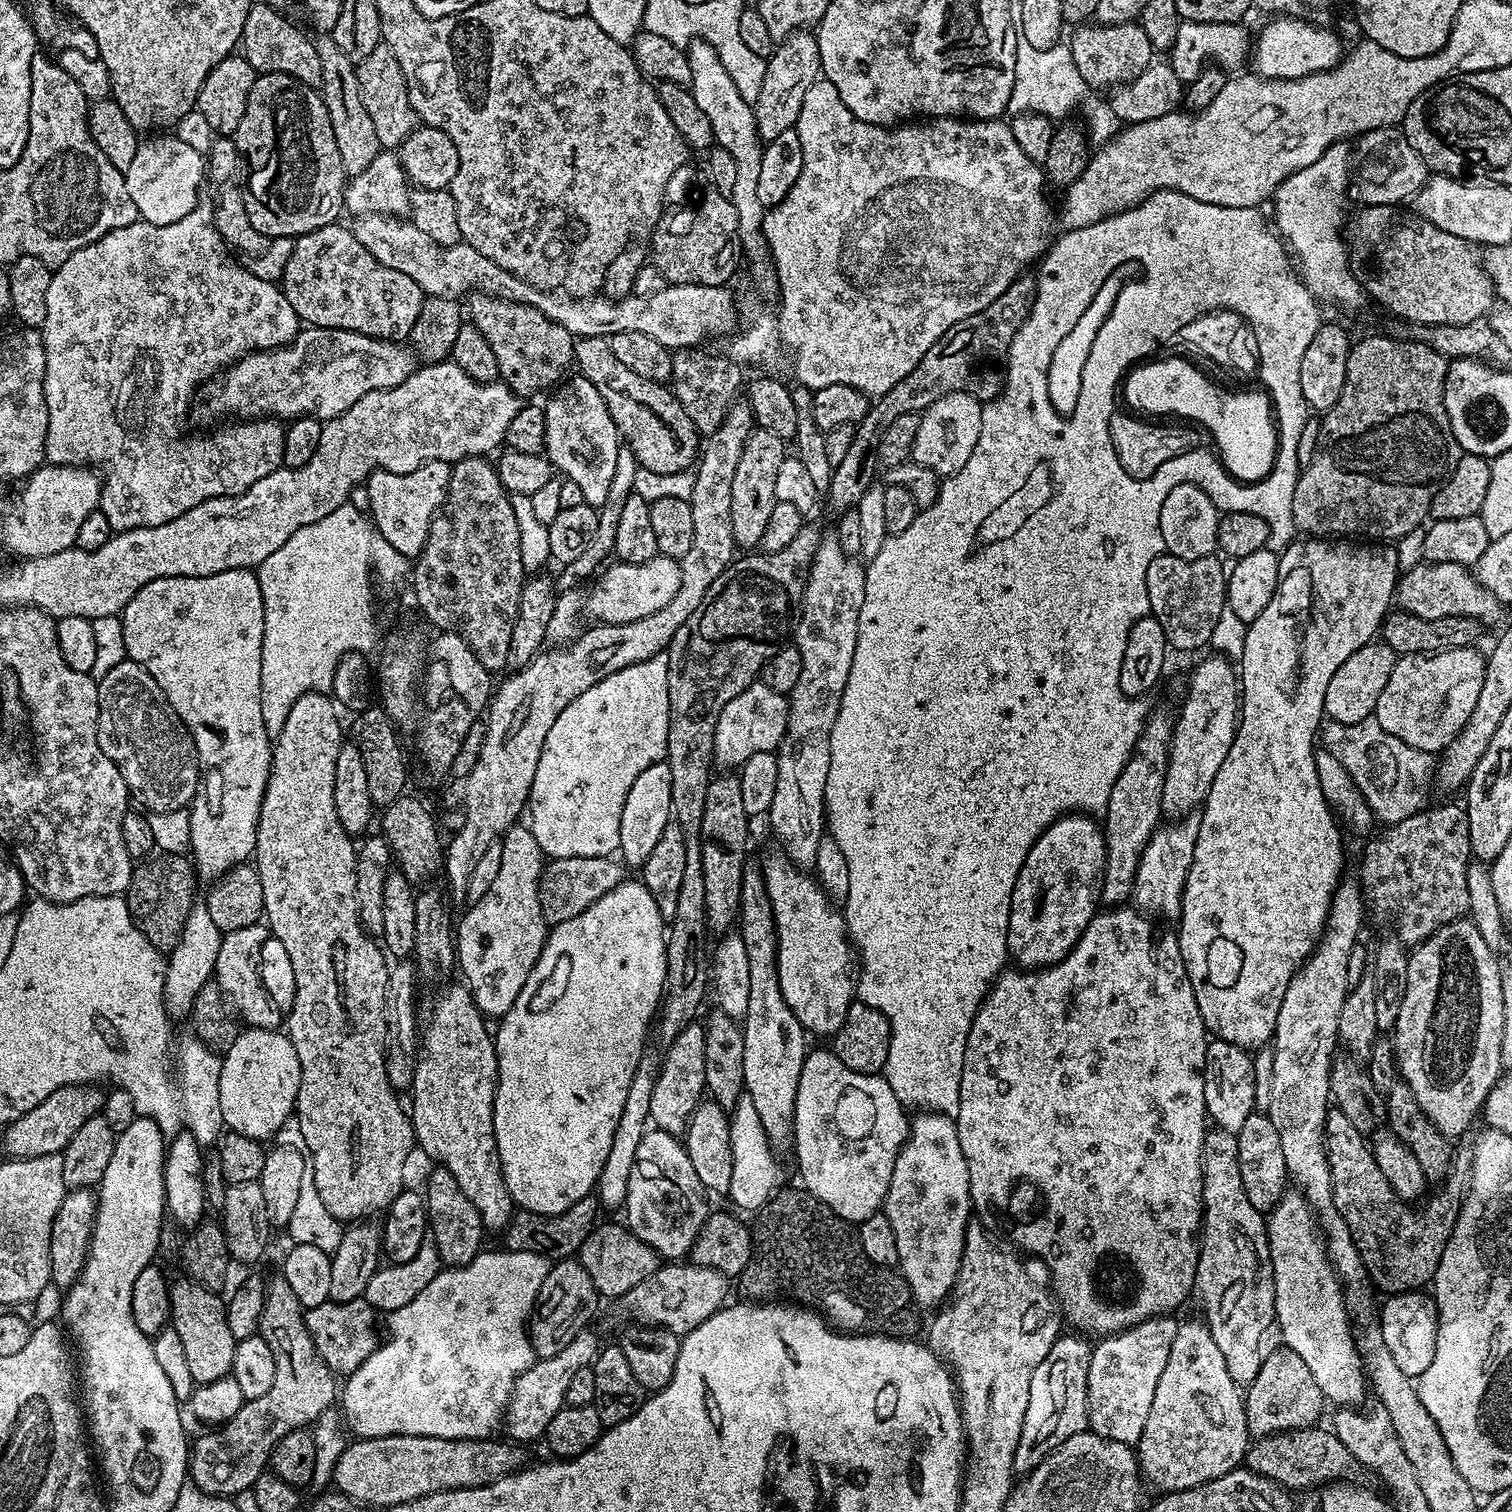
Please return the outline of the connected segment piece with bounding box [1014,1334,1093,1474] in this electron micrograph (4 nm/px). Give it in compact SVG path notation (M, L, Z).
M1061 1334L1056 1337L1054 1346L1050 1346L1050 1354L1038 1362L1039 1372L1056 1372L1060 1376L1052 1382L1052 1416L1048 1424L1044 1426L1044 1438L1040 1446L1036 1446L1036 1452L1030 1452L1024 1448L1024 1440L1018 1438L1018 1450L1014 1450L1014 1473L1027 1474L1037 1468L1045 1458L1054 1451L1066 1438L1085 1431L1088 1428L1088 1375L1090 1374L1090 1358L1092 1357L1093 1345L1087 1344L1085 1337L1080 1334L1067 1336Z

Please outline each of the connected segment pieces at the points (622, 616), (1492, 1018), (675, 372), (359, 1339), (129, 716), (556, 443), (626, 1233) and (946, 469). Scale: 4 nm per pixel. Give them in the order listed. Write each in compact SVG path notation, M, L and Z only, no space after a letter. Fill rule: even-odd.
M658 554L650 562L641 564L609 563L599 573L599 578L592 593L587 593L586 612L593 616L593 621L601 624L629 624L662 610L662 606L678 594L680 565L675 559Z
M1461 918L1442 926L1433 936L1415 945L1408 957L1406 998L1402 998L1402 1010L1398 1013L1398 1022L1394 1029L1398 1072L1403 1083L1408 1084L1410 1090L1414 1090L1414 1098L1418 1098L1418 1106L1422 1106L1426 1118L1430 1118L1430 1122L1438 1126L1440 1133L1449 1138L1462 1135L1475 1120L1478 1120L1490 1090L1502 1075L1503 1002L1502 978L1500 977L1502 964L1496 959L1498 959L1497 953L1492 952L1490 946L1486 946L1482 934L1478 934L1478 926L1474 926L1468 918Z
M676 350L671 353L672 378L682 410L686 410L701 437L707 438L716 433L718 426L722 426L726 414L732 409L733 404L737 403L739 396L736 395L739 392L741 395L745 380L740 373L741 365L727 355L695 356L694 353L692 350Z
M363 1299L351 1300L345 1304L329 1302L307 1309L304 1313L306 1330L310 1330L310 1338L318 1354L324 1359L326 1366L336 1374L358 1370L358 1366L362 1366L362 1362L370 1358L378 1343L376 1317L377 1313Z
M133 660L118 662L105 677L98 680L98 746L102 746L102 754L118 766L118 774L122 774L129 793L135 803L137 800L141 804L141 809L149 813L170 812L187 809L191 805L202 779L196 744L182 718L178 718L174 706L170 706L162 686L158 686L156 679Z
M577 375L575 379L565 379L547 397L548 404L543 405L546 414L544 452L563 479L575 482L581 488L584 503L599 510L606 502L610 482L614 479L622 437L614 418L610 418L610 410L606 410L606 402L602 402L602 394L598 394L586 377Z
M623 1223L603 1224L593 1228L586 1242L582 1242L578 1259L586 1274L590 1274L590 1282L594 1282L601 1297L623 1298L634 1286L646 1282L650 1274L657 1272L662 1266L662 1260L653 1248L646 1246L646 1242L642 1242Z
M951 392L938 402L931 404L920 413L918 422L918 438L914 438L914 450L912 451L911 463L921 464L930 470L934 470L937 476L953 476L962 466L966 466L966 461L970 459L970 454L974 454L974 446L978 446L978 434L982 434L982 410L984 404L976 397L965 392Z

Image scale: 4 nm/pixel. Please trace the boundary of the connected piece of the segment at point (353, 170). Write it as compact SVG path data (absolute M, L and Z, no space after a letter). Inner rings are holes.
M317 35L314 43L322 62L322 82L318 91L326 102L330 126L334 126L334 142L338 142L338 154L342 154L344 175L351 178L362 174L362 170L366 170L366 166L370 166L370 162L382 151L378 134L374 131L374 122L370 119L366 105L362 103L362 94L358 94L358 74L354 61L331 35Z

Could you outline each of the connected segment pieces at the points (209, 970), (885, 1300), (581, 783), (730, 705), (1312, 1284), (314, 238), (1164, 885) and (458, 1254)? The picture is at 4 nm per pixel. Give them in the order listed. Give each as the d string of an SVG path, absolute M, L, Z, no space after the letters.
M203 902L192 905L190 914L186 918L184 934L179 944L172 949L166 960L164 969L164 1008L173 1021L191 1017L192 1003L202 990L207 980L213 979L218 962L218 946L220 945L221 932L218 926L214 926L210 914Z
M777 1191L755 1213L756 1224L751 1225L752 1257L738 1278L748 1295L745 1297L764 1298L767 1292L789 1292L801 1300L796 1302L815 1310L845 1334L911 1337L917 1309L903 1276L870 1262L853 1225L808 1191L799 1191Z
M667 651L602 678L550 726L528 795L530 827L545 857L612 856L620 846L622 810L630 786L668 755Z
M762 682L751 684L746 690L742 690L742 694L738 694L738 698L732 698L722 710L722 714L718 718L718 726L714 730L714 760L717 765L720 764L721 769L736 770L741 764L746 762L746 758L750 758L750 754L758 754L759 752L776 752L780 747L780 743L784 741L784 735L788 729L788 696L778 690L770 690L770 686L766 686Z
M1285 1191L1284 1196L1271 1212L1267 1213L1268 1245L1270 1246L1270 1262L1274 1266L1274 1310L1275 1323L1280 1324L1280 1332L1284 1335L1283 1343L1306 1362L1307 1369L1314 1374L1325 1401L1336 1403L1336 1406L1360 1406L1364 1394L1368 1392L1364 1363L1357 1349L1353 1329L1350 1327L1348 1307L1344 1304L1344 1289L1340 1277L1332 1269L1328 1259L1326 1241L1318 1227L1318 1217L1308 1205L1308 1199L1299 1191Z
M343 223L327 224L305 236L295 237L296 245L290 254L290 262L286 262L282 287L290 306L300 315L305 325L314 328L337 328L350 330L358 334L366 334L379 340L395 340L404 342L409 339L414 322L418 319L419 311L424 304L424 291L398 270L390 270L390 266L382 266L370 250L366 250L358 242L351 227Z
M1189 812L1175 822L1168 823L1172 824L1165 823L1157 827L1156 832L1149 838L1148 845L1142 850L1134 878L1132 896L1135 907L1141 913L1157 912L1158 915L1176 922L1180 919L1186 878L1194 862L1194 846L1198 842L1200 829L1200 812Z
M443 1166L433 1167L433 1172L428 1176L428 1185L422 1188L425 1205L428 1209L428 1219L430 1221L430 1235L437 1244L437 1252L441 1261L445 1265L461 1268L472 1259L480 1255L486 1229L480 1212L474 1210L474 1202L462 1194L458 1187L458 1181L454 1179L454 1174L446 1170Z

